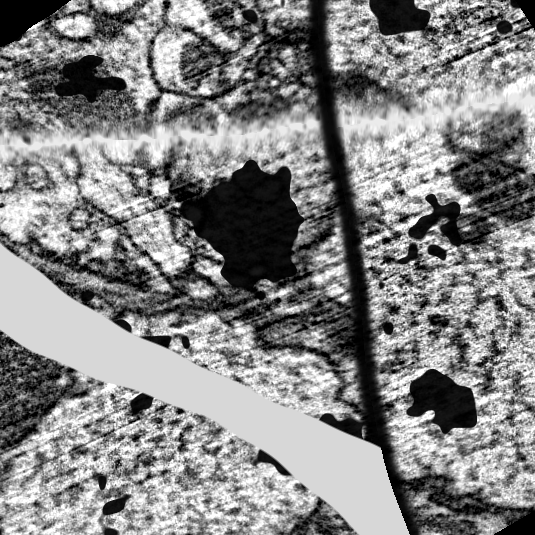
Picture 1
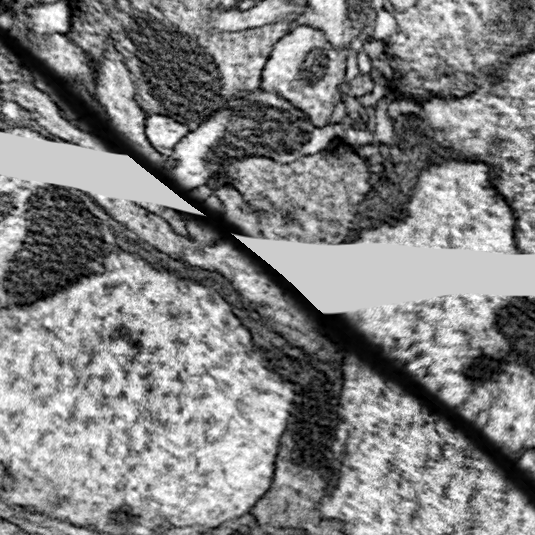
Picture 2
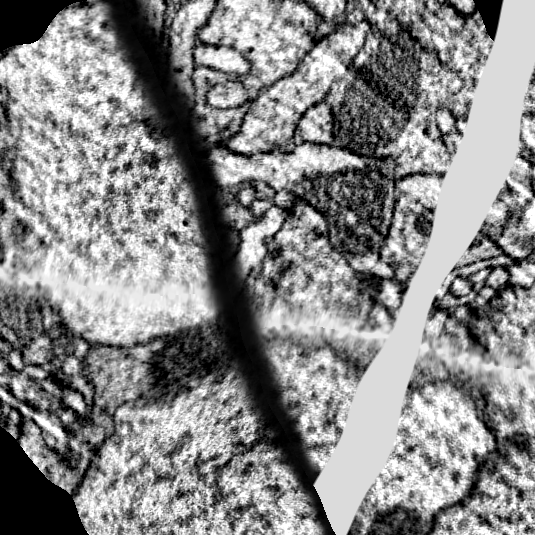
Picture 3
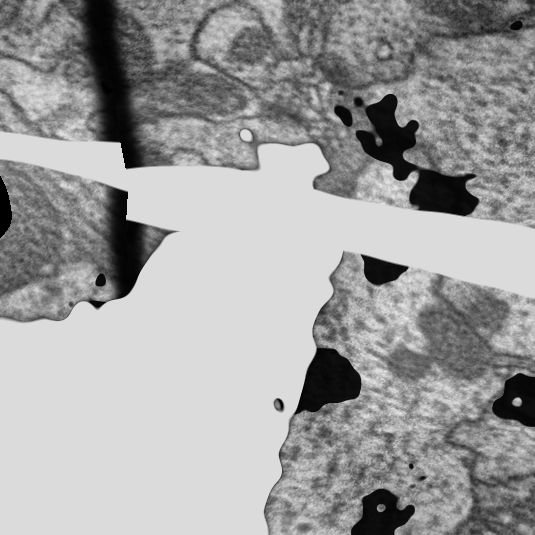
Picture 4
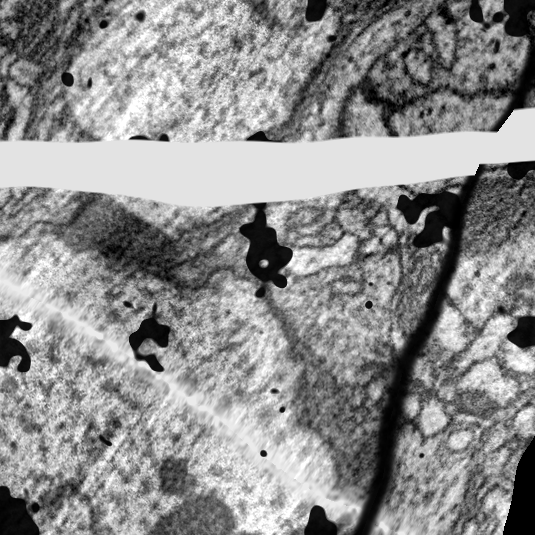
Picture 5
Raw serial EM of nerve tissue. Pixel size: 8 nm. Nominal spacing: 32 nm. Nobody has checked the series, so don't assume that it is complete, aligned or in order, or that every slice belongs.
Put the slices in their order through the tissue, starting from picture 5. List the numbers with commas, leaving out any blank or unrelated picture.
5, 3, 2, 4, 1

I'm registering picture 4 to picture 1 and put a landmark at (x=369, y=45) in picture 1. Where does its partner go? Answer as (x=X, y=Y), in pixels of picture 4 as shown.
(x=442, y=130)

